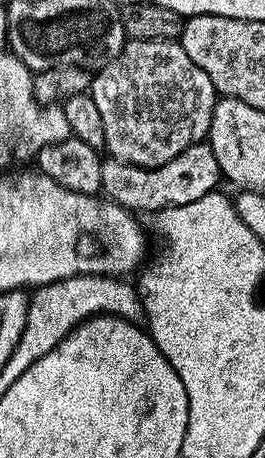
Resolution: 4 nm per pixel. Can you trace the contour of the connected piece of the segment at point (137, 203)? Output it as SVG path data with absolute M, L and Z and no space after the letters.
M206 142L188 146L184 154L176 154L176 158L172 158L172 162L164 162L164 166L141 168L123 160L106 158L103 159L100 170L101 195L135 214L153 214L162 208L196 202L196 198L204 198L204 194L215 191L219 187L218 180L222 179L223 174L216 162L216 154Z

